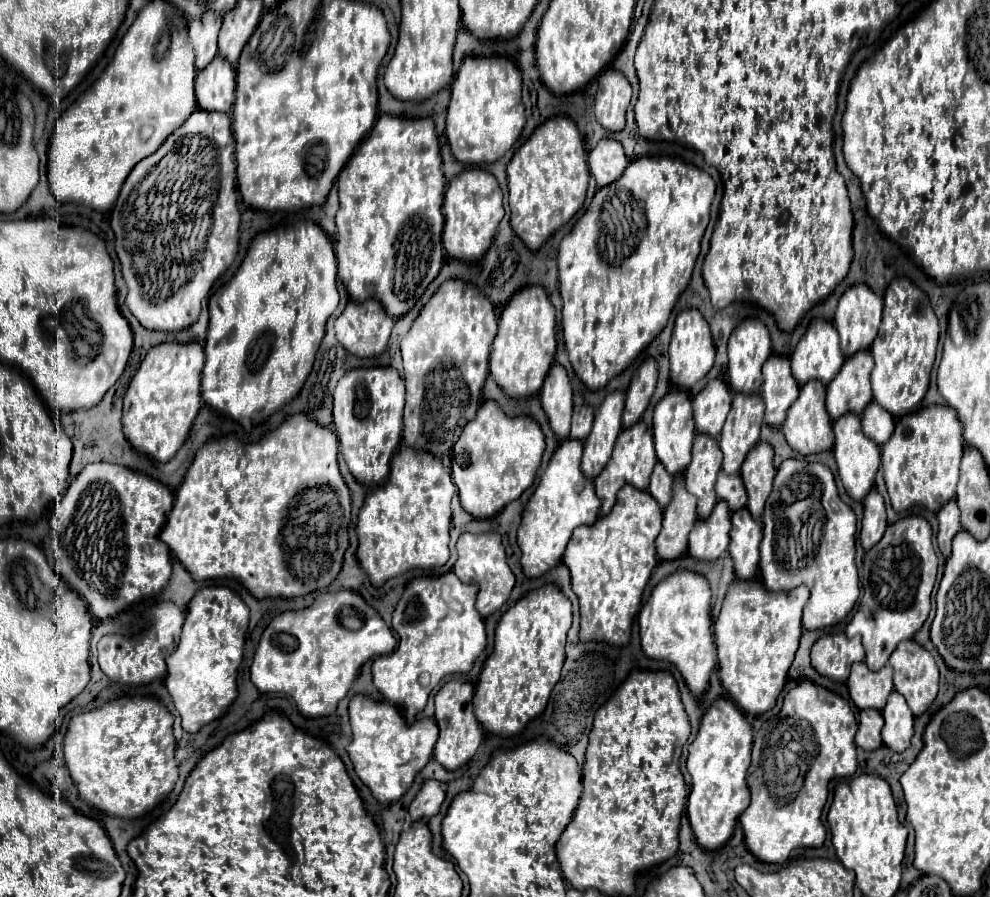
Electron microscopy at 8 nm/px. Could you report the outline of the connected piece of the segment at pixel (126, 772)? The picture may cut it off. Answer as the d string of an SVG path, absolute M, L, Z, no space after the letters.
M143 696L109 700L101 708L77 714L65 734L65 762L79 790L79 798L101 812L129 820L155 808L173 790L173 784L177 782L175 748L173 714L157 698Z

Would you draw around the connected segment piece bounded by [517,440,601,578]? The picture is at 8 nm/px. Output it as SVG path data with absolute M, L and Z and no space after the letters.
M565 440L555 450L549 466L541 474L541 482L523 508L517 542L521 546L521 568L527 578L539 578L547 570L561 564L565 546L573 530L581 524L591 526L599 518L601 502L593 490L593 482L581 472L583 444L579 440Z

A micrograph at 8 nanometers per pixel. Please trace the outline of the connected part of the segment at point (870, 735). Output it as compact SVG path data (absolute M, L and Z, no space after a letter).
M861 710L861 720L859 720L859 732L855 736L855 744L861 746L863 750L877 750L883 740L881 740L881 730L883 730L883 716L879 710Z

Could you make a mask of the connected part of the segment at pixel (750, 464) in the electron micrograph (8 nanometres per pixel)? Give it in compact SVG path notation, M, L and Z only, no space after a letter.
M759 442L757 446L753 446L741 466L741 478L749 496L747 510L755 520L761 520L763 506L773 488L773 476L773 448L765 442Z

